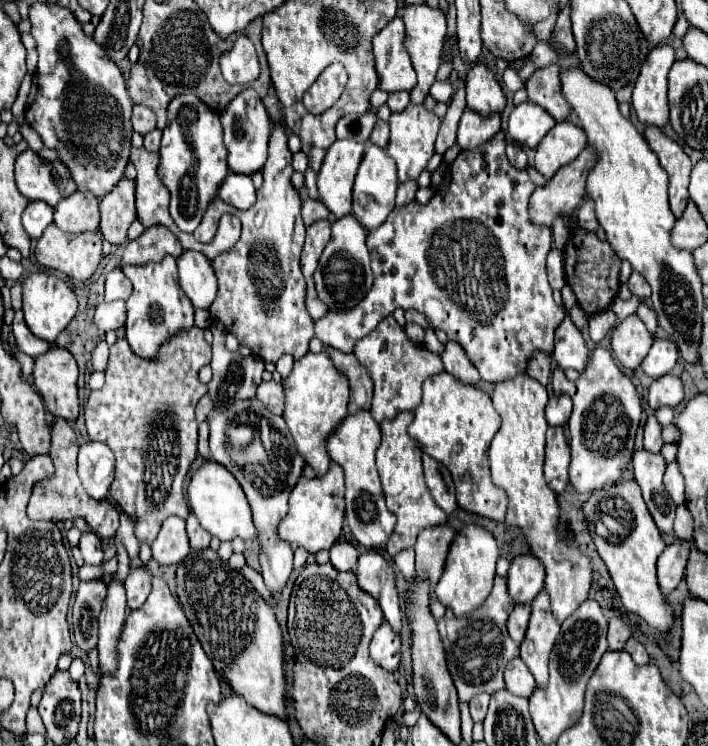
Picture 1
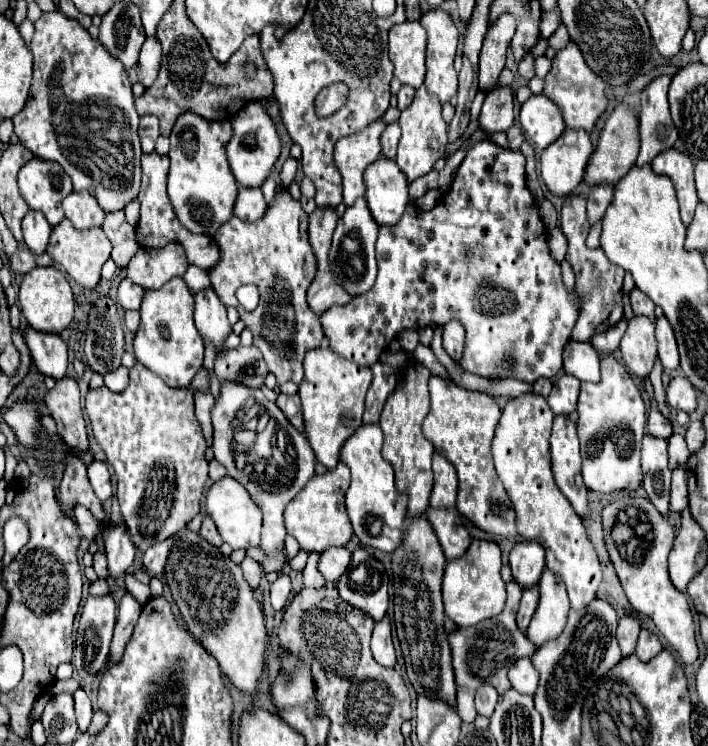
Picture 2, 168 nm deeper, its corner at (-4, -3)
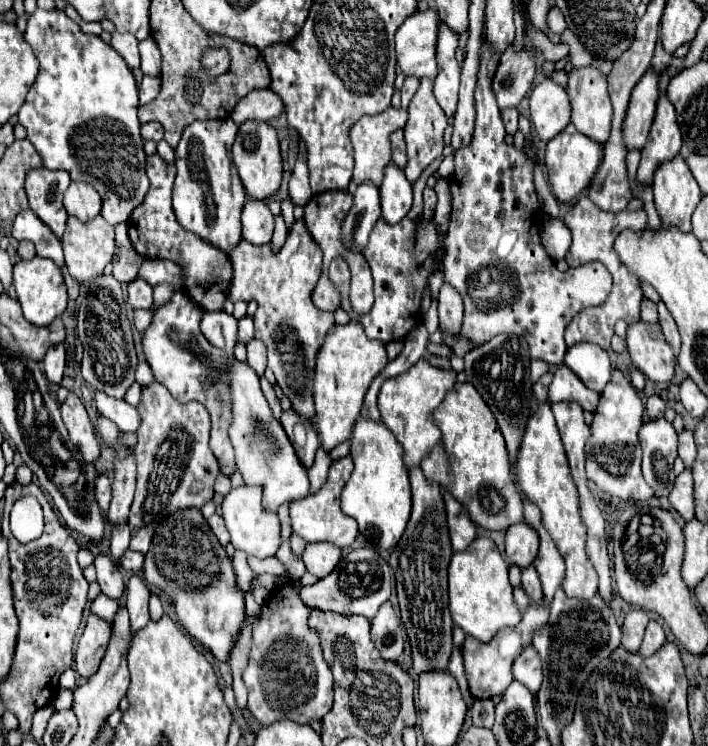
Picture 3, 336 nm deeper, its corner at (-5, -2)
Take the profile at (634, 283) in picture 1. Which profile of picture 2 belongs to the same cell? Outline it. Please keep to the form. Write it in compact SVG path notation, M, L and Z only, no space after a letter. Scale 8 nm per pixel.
M635 288L629 294L629 300L631 300L631 308L633 308L633 314L635 316L647 316L649 320L655 320L655 312L653 312L655 310L655 304L639 288Z

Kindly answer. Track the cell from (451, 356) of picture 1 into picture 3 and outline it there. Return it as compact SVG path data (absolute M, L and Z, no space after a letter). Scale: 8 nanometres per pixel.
M442 285L440 289L438 315L440 315L440 329L434 335L430 335L430 341L436 345L444 345L444 337L460 335L464 315L462 297L450 285Z

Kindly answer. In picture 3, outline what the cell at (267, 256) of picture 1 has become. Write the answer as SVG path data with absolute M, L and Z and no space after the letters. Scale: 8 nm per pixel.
M296 219L286 235L286 243L282 245L280 251L272 251L272 243L266 245L252 245L246 239L240 239L240 243L230 251L230 263L232 263L232 281L228 289L228 297L238 303L244 301L248 303L250 299L258 301L258 309L254 313L254 329L256 329L256 339L266 343L268 349L268 367L274 371L278 385L282 387L284 395L290 397L292 407L302 415L314 421L314 399L312 399L312 377L314 377L314 359L324 343L324 337L328 331L334 327L334 315L326 311L318 311L312 301L310 293L314 285L318 283L320 269L322 269L322 251L310 239L310 233L306 231L306 223L302 219Z

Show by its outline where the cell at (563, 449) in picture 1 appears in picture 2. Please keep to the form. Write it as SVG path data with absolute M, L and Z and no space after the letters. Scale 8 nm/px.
M555 416L551 432L551 460L553 476L559 490L571 502L573 510L587 520L591 516L587 502L587 486L581 478L581 456L577 424L569 416Z

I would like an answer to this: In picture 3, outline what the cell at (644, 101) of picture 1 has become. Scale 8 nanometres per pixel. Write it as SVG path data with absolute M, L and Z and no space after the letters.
M660 93L656 103L656 117L648 135L648 141L642 149L642 159L638 167L638 181L640 183L652 183L654 169L664 163L666 159L672 159L678 155L682 147L682 135L676 123L676 113L672 103L664 93Z

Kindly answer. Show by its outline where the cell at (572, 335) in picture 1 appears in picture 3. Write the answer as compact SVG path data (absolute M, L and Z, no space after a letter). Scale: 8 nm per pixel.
M578 343L566 351L564 365L570 367L586 387L602 393L610 381L610 359L608 353L594 343Z

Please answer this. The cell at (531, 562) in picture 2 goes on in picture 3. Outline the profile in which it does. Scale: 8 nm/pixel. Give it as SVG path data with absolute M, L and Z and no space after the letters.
M518 523L506 531L506 555L520 569L530 567L538 555L540 539L528 523Z

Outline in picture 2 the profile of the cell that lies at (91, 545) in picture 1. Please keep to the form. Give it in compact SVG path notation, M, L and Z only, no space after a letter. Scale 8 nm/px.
M95 552L95 556L93 556L93 568L95 568L95 572L97 572L97 576L99 578L109 578L109 570L107 570L107 560L105 560L105 552Z

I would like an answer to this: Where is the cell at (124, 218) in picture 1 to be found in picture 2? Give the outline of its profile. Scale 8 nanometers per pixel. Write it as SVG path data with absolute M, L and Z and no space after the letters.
M113 212L105 216L103 232L113 244L111 258L119 268L127 268L129 260L139 250L139 244L135 240L135 228L125 220L125 212Z

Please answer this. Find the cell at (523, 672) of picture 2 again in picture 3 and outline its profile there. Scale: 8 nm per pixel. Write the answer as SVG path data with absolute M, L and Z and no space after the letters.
M526 647L516 661L512 663L514 679L526 685L532 693L538 693L538 687L542 685L542 661L534 647Z

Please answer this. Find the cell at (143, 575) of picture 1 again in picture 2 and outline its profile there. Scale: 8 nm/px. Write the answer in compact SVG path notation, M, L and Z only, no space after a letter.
M125 594L119 602L119 614L117 614L117 622L115 622L115 632L113 632L113 640L111 640L111 646L109 646L109 656L107 656L107 666L111 664L117 664L121 662L123 658L123 652L125 652L125 646L133 634L133 628L139 620L139 614L141 614L141 604Z

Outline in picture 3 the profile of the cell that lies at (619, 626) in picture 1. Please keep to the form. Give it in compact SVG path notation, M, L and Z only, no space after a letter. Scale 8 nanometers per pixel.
M630 611L622 625L622 645L630 653L638 653L638 647L644 637L644 629L648 625L648 615L644 611Z

